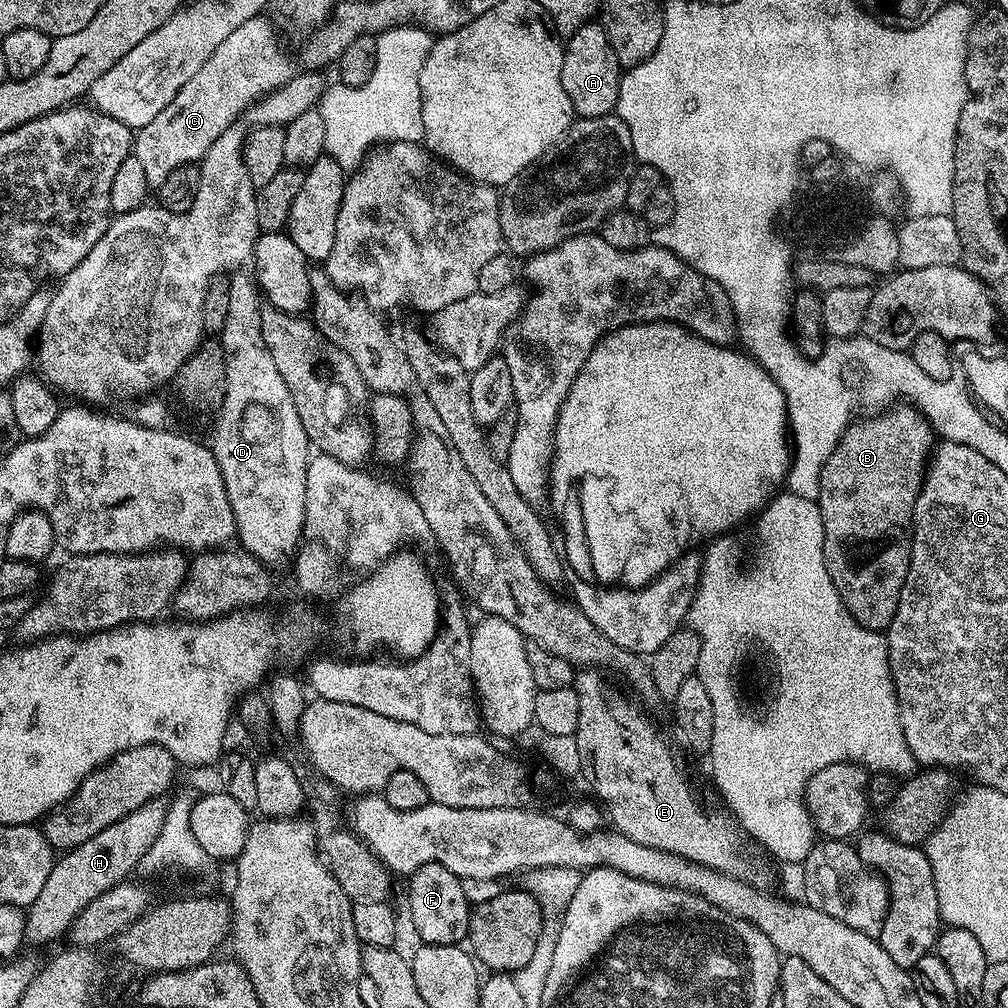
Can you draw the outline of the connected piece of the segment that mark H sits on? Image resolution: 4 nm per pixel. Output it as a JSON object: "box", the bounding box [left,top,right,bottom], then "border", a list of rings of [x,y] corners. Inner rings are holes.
{"box":[24,798,169,944],"border":[[[161,798],[146,802],[146,806],[138,806],[130,814],[110,826],[106,830],[98,830],[94,838],[86,838],[86,842],[77,848],[69,848],[64,856],[55,861],[50,870],[50,878],[46,878],[46,886],[42,886],[42,894],[29,904],[24,918],[24,939],[31,944],[48,944],[55,936],[69,931],[71,924],[79,916],[87,904],[94,902],[98,894],[106,894],[114,886],[125,883],[128,876],[137,867],[143,865],[144,855],[154,844],[162,830],[162,822],[166,822],[169,801]]]}

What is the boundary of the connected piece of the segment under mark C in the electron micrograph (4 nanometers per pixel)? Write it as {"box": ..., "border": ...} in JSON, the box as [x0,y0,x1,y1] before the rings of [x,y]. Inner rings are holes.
{"box":[134,14,292,189],"border":[[[261,14],[250,18],[250,22],[242,22],[242,26],[230,33],[218,50],[206,58],[202,70],[178,90],[170,106],[135,133],[134,155],[146,169],[149,189],[159,189],[170,170],[203,160],[218,134],[237,123],[265,94],[292,79],[292,64],[280,53],[276,32],[266,17]]]}

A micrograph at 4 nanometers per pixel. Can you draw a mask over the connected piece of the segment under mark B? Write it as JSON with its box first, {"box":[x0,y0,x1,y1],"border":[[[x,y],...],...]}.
{"box":[818,406,934,632],"border":[[[893,406],[885,411],[869,414],[853,422],[853,424],[844,431],[842,438],[838,442],[838,446],[834,446],[830,458],[822,466],[818,503],[821,512],[822,526],[825,532],[824,561],[826,562],[826,570],[834,582],[834,586],[838,590],[838,594],[846,606],[846,610],[863,628],[869,628],[875,632],[884,632],[891,626],[894,614],[898,610],[902,586],[906,582],[906,574],[908,573],[908,560],[912,556],[912,533],[910,531],[912,527],[912,511],[914,510],[914,502],[920,493],[920,487],[924,484],[924,474],[932,455],[933,447],[934,433],[931,424],[929,424],[924,415],[922,415],[917,408],[911,406]]]}

